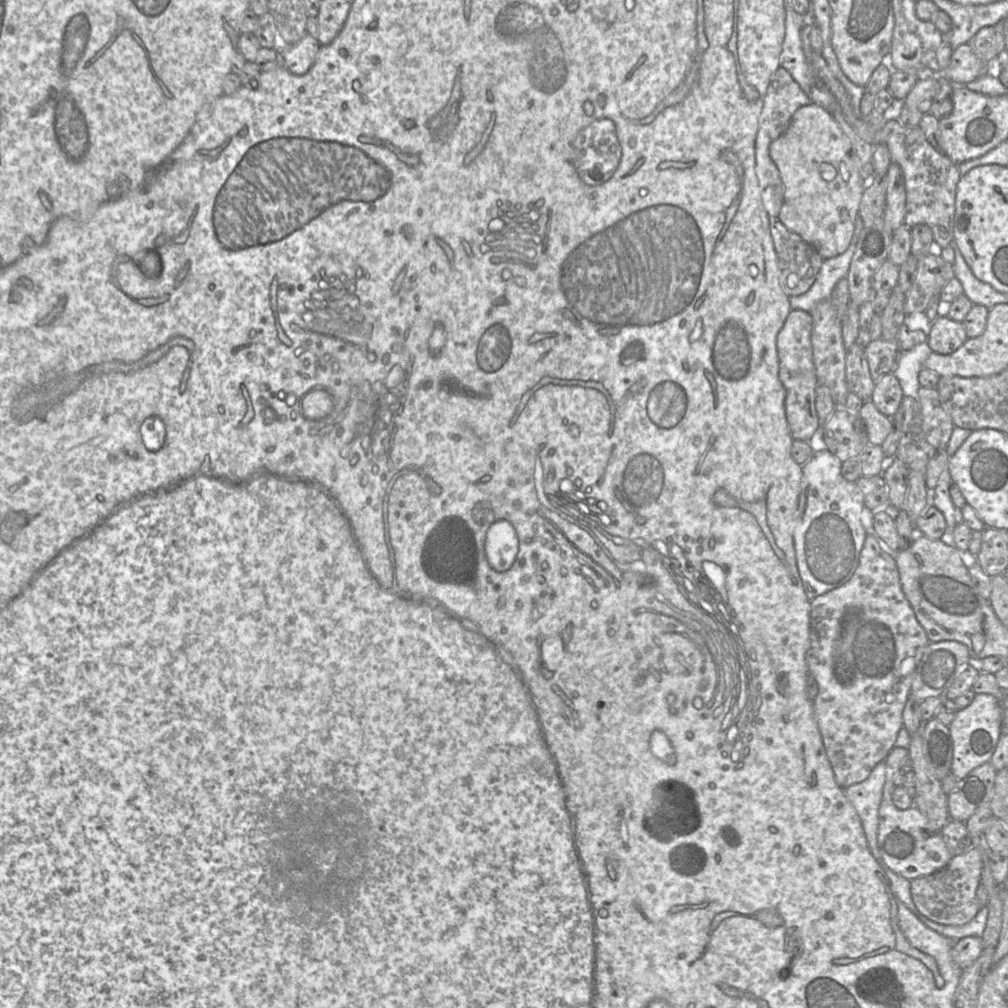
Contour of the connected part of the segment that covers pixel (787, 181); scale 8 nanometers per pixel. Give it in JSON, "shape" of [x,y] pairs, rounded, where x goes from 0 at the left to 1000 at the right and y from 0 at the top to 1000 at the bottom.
{"shape":[[[805,101],[794,106],[786,115],[781,128],[764,144],[764,156],[772,167],[778,184],[775,220],[805,243],[816,257],[836,251],[844,241],[855,192],[862,179],[856,177],[843,139],[823,111]]]}

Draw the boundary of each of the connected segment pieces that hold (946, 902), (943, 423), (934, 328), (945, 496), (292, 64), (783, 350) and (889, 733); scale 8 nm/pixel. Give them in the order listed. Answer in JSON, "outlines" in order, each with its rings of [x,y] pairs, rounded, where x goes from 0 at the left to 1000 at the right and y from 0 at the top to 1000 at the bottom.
{"outlines":[[[[964,841],[946,849],[936,862],[921,869],[904,873],[904,889],[911,904],[921,912],[935,918],[954,919],[970,906],[969,882],[973,876],[975,847]]],[[[913,383],[911,398],[918,436],[929,446],[938,446],[947,423],[934,401],[930,386]]],[[[932,313],[923,323],[920,340],[926,349],[941,352],[951,346],[960,333],[954,319]]],[[[940,461],[936,465],[929,483],[923,488],[923,501],[934,507],[938,516],[938,526],[935,536],[944,539],[945,527],[950,518],[954,518],[951,513],[952,505],[948,504],[941,491],[941,482],[944,474]]],[[[305,33],[298,41],[290,45],[278,45],[278,58],[281,64],[292,74],[302,74],[310,66],[317,43]]],[[[784,308],[770,335],[773,377],[779,387],[779,412],[787,436],[803,438],[813,424],[809,395],[812,377],[807,358],[805,330],[807,316],[799,308]]],[[[862,528],[853,549],[852,560],[845,572],[835,581],[810,592],[804,598],[801,663],[812,680],[812,689],[805,698],[812,717],[812,725],[813,724],[813,730],[819,744],[820,753],[832,781],[839,782],[860,773],[866,762],[872,756],[877,755],[885,742],[888,741],[891,727],[896,721],[895,707],[904,688],[907,669],[922,638],[923,635],[918,625],[911,617],[903,598],[896,588],[888,550],[881,547],[867,529]]]]}

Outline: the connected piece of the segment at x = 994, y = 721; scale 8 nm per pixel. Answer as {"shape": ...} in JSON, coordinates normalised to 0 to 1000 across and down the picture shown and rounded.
{"shape":[[[968,688],[964,697],[950,704],[941,719],[945,738],[943,766],[951,773],[957,772],[965,763],[982,756],[988,743],[994,719],[992,693],[983,688]]]}

